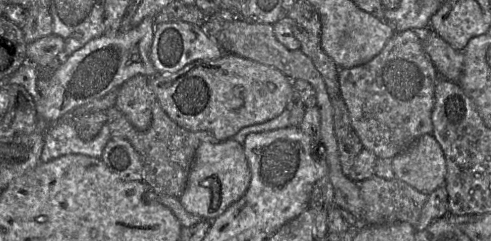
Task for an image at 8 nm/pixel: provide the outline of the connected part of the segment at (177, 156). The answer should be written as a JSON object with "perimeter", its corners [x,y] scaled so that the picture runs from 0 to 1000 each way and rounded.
{"perimeter":[[[318,419],[310,452],[310,510],[301,539],[279,539],[255,477],[230,440],[218,461],[228,573],[257,577],[285,643],[293,689],[293,755],[318,805],[367,822],[379,780],[401,614],[411,593],[442,593],[434,560],[415,544],[389,548],[356,510]]]}

